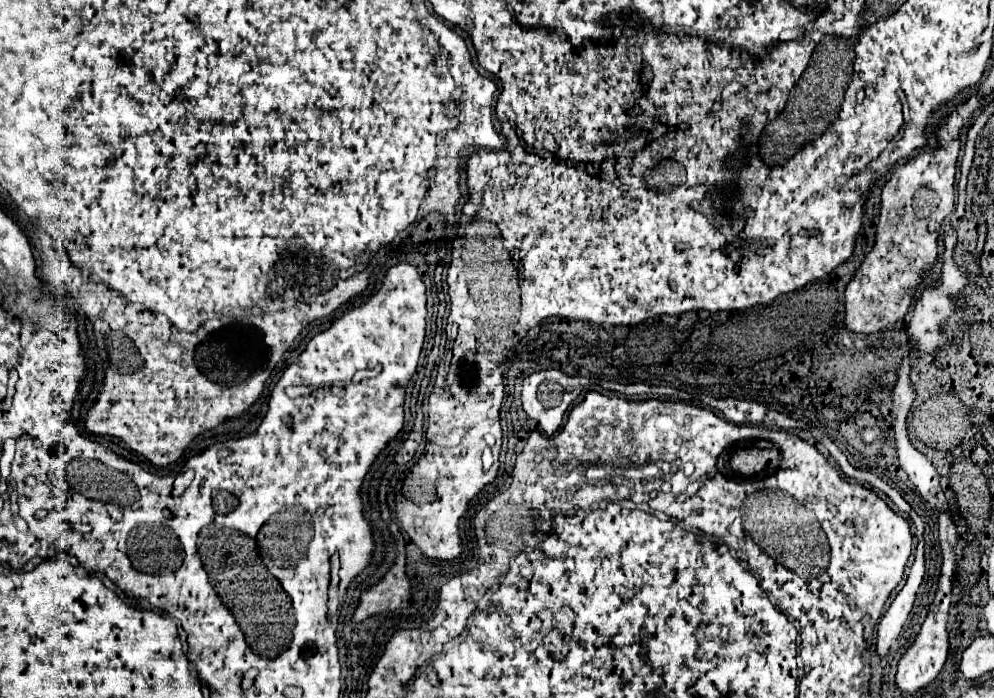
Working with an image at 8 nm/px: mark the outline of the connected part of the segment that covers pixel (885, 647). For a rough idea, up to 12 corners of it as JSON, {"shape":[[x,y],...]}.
{"shape":[[914,558],[904,588],[880,618],[876,654],[888,656],[909,618],[924,558]]}

